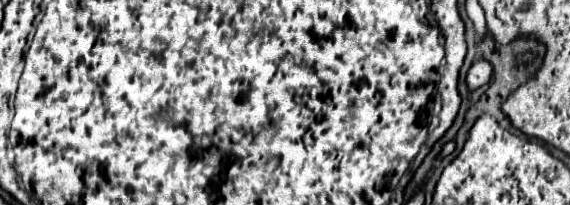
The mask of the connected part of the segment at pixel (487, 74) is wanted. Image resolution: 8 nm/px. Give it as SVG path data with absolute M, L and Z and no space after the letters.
M476 60L476 62L470 66L468 74L466 74L468 90L472 92L472 90L476 90L478 86L488 84L490 78L492 78L492 66L490 66L486 60Z

